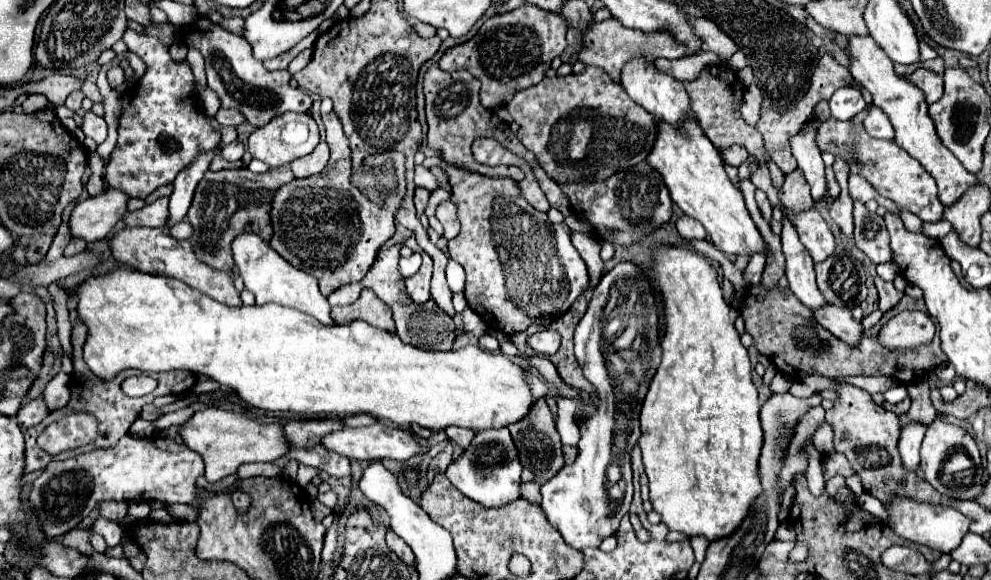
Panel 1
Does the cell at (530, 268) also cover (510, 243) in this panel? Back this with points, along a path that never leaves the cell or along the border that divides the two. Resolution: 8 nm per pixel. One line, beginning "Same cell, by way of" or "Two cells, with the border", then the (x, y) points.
Same cell, by way of (521, 256)

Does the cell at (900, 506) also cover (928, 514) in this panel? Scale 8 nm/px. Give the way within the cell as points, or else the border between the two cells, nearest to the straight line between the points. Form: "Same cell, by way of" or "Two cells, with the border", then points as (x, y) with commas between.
Same cell, by way of (914, 506)

